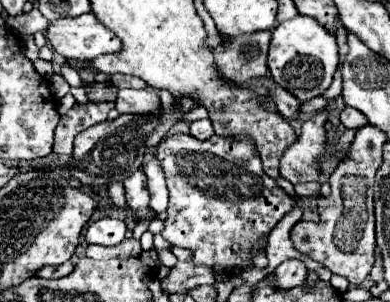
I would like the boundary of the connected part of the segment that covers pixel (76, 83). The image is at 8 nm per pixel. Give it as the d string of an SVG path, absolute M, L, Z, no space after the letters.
M64 63L64 65L62 65L62 77L70 83L70 87L84 87L84 81L80 79L78 71L76 71L76 69L72 69L68 63Z

